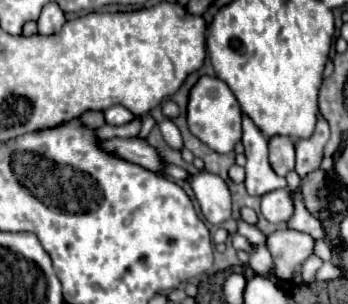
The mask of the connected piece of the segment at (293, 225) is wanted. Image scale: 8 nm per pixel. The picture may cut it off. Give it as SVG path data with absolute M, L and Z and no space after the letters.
M300 187L294 191L292 196L294 204L294 213L288 221L288 227L296 231L304 231L308 235L312 235L314 239L324 239L324 231L322 225L316 217L312 217L304 205L304 195L300 193Z

